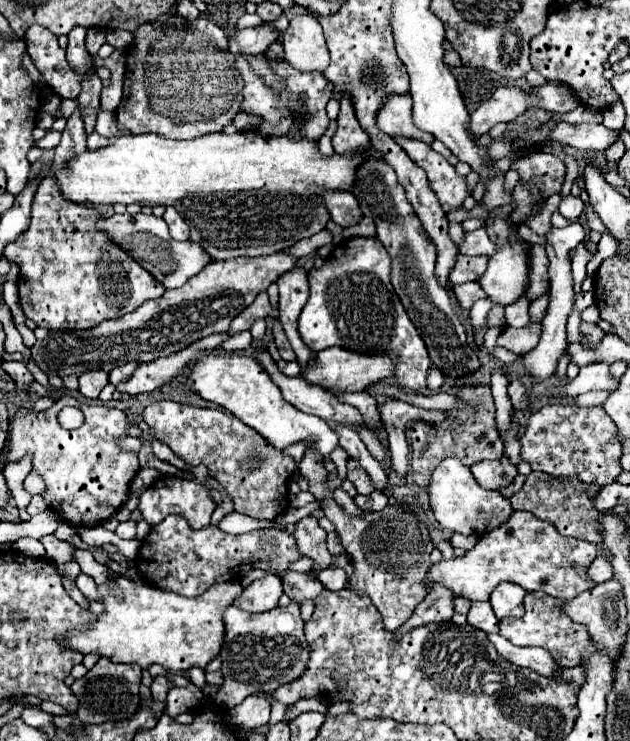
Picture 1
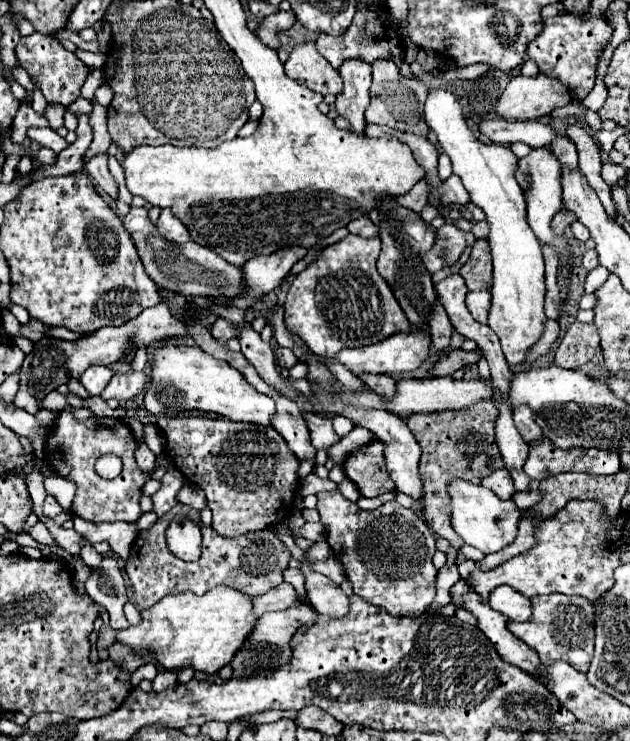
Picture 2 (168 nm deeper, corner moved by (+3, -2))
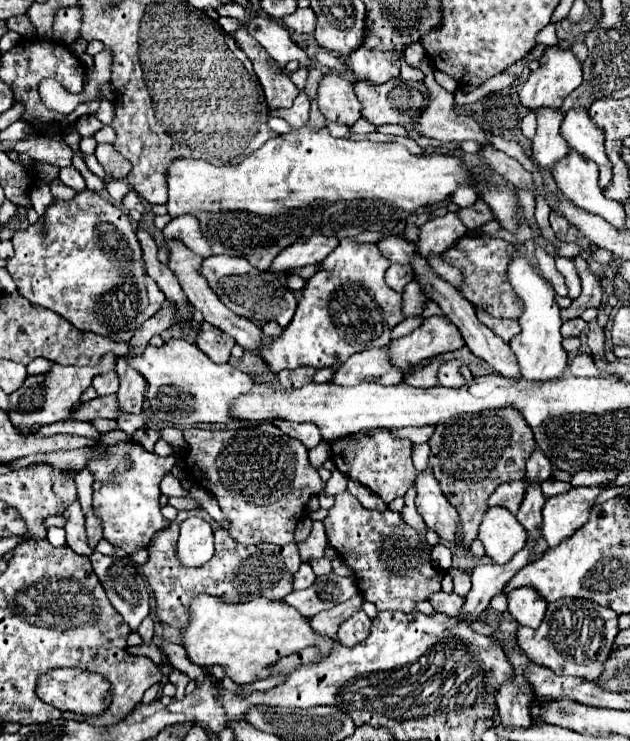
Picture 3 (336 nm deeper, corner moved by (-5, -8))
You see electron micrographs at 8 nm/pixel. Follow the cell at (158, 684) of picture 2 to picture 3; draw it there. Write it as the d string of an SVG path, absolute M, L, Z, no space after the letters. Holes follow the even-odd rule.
M174 670L170 676L168 676L168 682L172 682L176 686L176 698L182 698L184 696L184 688L186 684L190 682L190 678L178 670Z

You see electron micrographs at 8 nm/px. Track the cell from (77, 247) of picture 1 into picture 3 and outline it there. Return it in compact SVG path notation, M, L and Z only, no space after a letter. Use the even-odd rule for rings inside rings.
M88 188L78 192L72 200L52 200L38 222L30 224L26 230L14 232L12 244L14 256L8 260L6 270L14 278L20 296L34 306L42 306L60 314L80 332L108 336L112 332L136 330L144 320L152 318L166 300L156 282L142 268L142 248L130 218L106 196Z

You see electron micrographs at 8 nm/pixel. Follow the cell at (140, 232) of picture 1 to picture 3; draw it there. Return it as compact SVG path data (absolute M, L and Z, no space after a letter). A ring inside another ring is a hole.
M228 254L208 256L202 260L200 274L208 280L210 288L214 288L218 292L218 298L228 308L232 308L232 312L236 312L240 316L248 316L250 320L266 322L266 320L272 320L272 310L282 310L280 314L274 316L274 320L280 326L288 326L296 312L296 298L284 286L284 282L280 278L272 276L272 272L260 272L260 270L252 268L248 264L248 260L244 260L240 256L228 256Z

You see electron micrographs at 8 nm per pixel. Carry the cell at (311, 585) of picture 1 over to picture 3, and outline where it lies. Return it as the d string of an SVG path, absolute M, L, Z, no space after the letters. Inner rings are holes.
M302 564L300 570L294 574L294 590L302 590L302 588L310 588L314 584L316 576L310 568L310 564Z

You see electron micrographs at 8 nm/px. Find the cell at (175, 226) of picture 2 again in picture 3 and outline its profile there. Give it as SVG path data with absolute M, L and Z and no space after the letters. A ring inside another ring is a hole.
M180 216L180 218L170 220L166 228L162 230L162 234L168 240L180 240L188 250L192 250L194 254L202 258L212 254L212 250L208 248L208 242L200 234L200 226L194 216Z

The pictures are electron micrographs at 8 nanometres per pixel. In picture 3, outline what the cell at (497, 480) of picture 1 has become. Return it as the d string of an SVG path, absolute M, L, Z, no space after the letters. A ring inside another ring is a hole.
M524 480L500 484L488 502L490 506L504 506L512 514L516 514L516 508L520 508L522 498L524 498Z

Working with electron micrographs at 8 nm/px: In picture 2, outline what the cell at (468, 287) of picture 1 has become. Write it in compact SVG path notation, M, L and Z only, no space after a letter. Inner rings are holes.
M480 290L480 292L468 292L466 296L466 306L472 312L474 320L480 324L488 322L488 310L490 310L490 290Z

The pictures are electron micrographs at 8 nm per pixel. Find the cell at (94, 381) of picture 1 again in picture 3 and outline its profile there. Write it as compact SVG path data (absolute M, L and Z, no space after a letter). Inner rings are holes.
M112 370L112 372L106 372L106 374L100 374L92 380L92 388L98 392L98 396L104 396L104 394L114 394L118 392L118 374Z

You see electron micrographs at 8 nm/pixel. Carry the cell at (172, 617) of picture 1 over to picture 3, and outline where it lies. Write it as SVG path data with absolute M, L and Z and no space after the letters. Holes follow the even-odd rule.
M198 594L190 602L188 624L184 630L186 634L182 636L182 646L186 648L190 662L200 668L218 664L236 684L268 678L272 664L308 646L318 646L322 652L332 648L332 640L316 636L308 620L294 608L262 596L248 602L224 602L220 596Z

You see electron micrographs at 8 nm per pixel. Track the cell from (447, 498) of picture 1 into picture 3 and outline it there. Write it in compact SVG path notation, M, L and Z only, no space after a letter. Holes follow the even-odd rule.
M492 506L482 516L478 540L496 564L506 564L520 548L524 548L526 530L506 508Z

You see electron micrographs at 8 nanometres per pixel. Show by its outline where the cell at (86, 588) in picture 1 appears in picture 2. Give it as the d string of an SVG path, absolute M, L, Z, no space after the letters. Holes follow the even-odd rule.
M114 558L114 566L98 566L92 570L90 578L86 580L86 592L108 610L110 626L114 630L128 628L130 622L124 616L124 604L130 600L128 596L128 582L122 576L118 560Z

